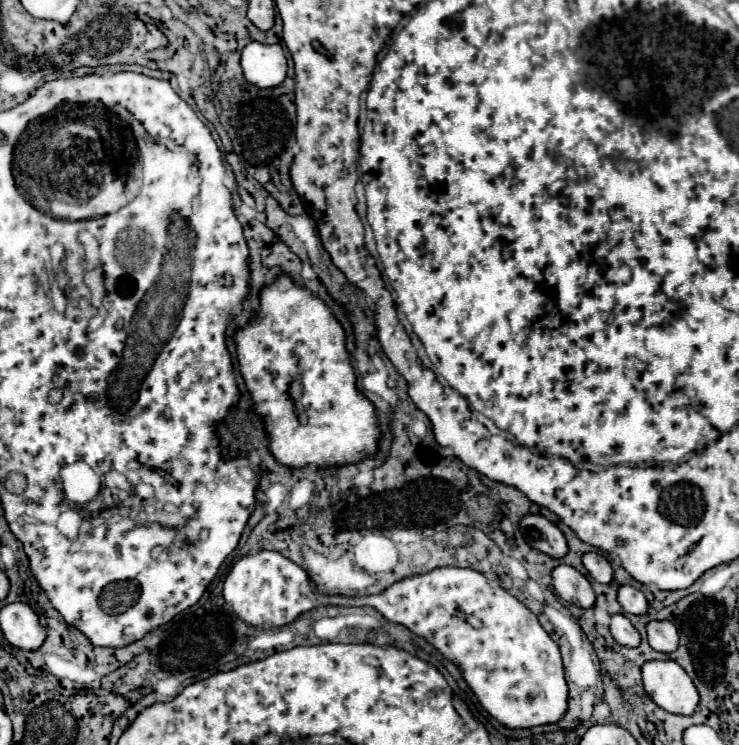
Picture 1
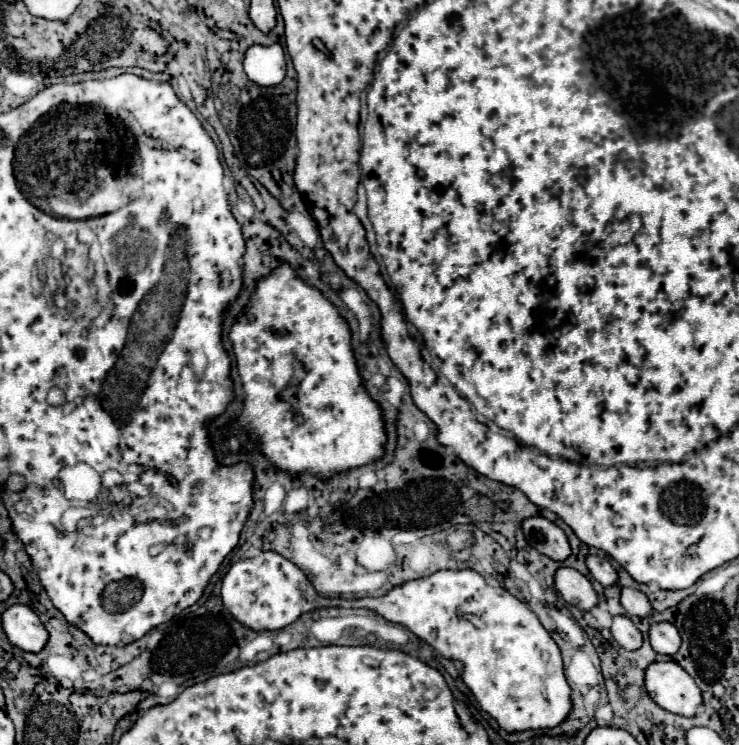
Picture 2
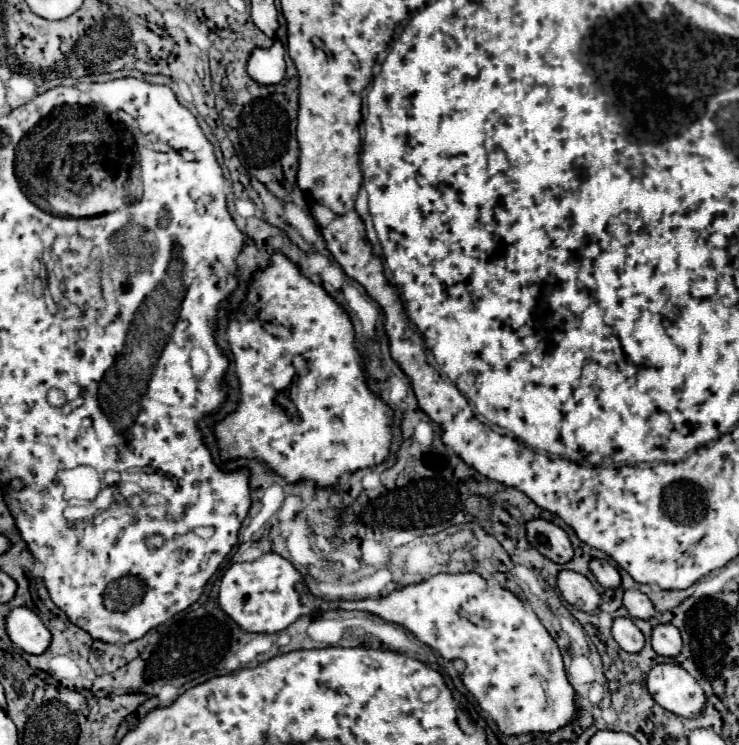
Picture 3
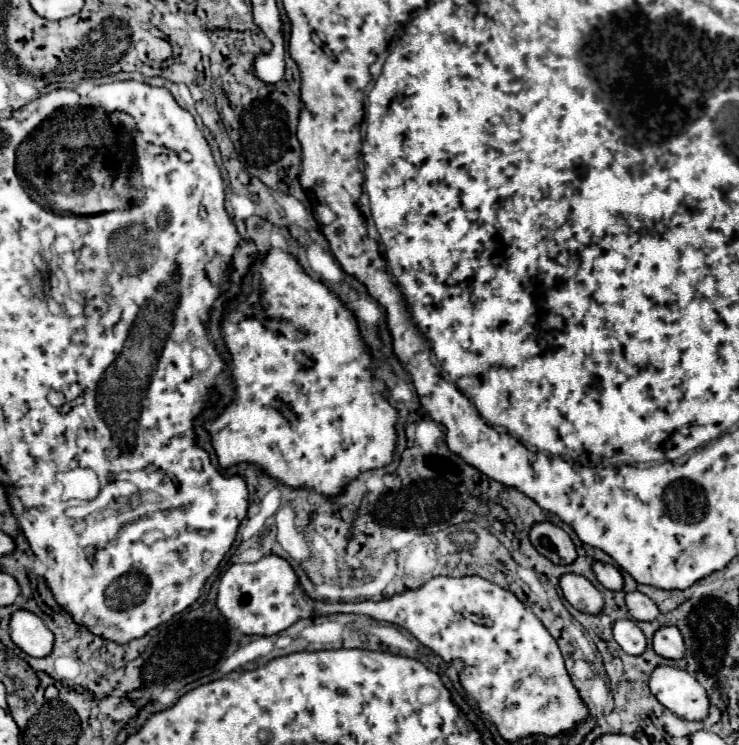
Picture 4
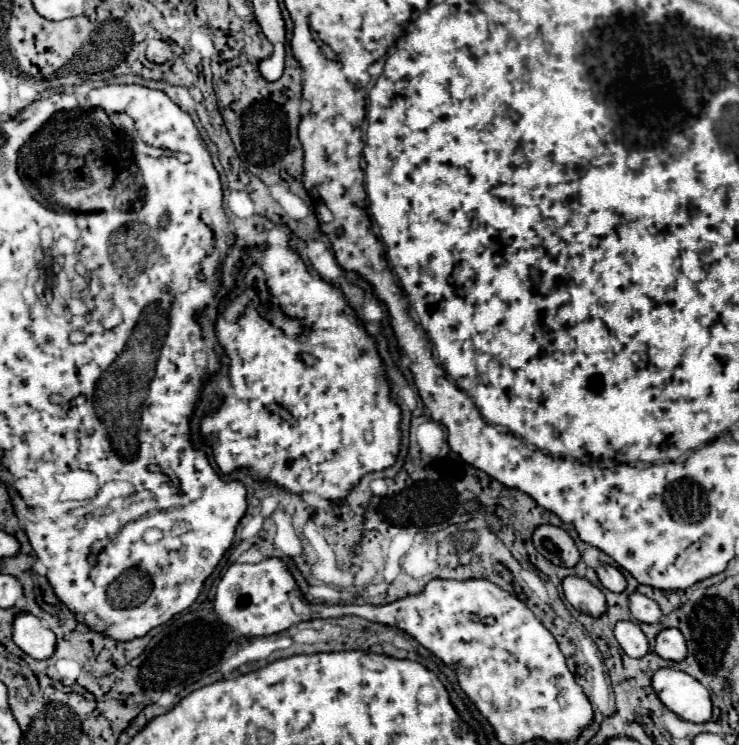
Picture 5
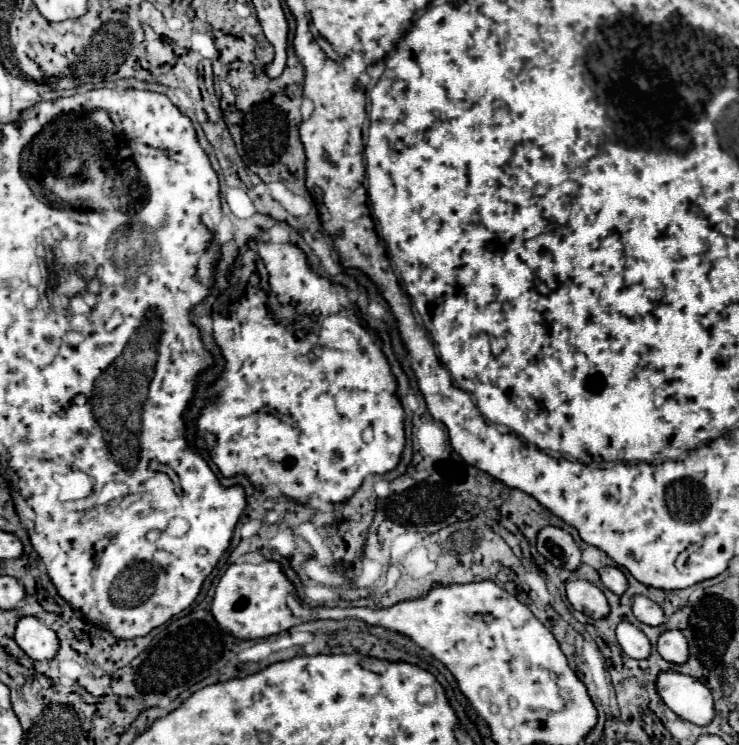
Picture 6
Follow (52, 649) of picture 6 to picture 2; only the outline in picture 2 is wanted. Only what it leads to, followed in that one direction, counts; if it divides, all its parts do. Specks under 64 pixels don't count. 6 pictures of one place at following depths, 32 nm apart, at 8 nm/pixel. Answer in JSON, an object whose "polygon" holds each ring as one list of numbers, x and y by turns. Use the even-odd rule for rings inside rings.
{"polygon":[[24,604,10,606,2,614,2,626,8,640,26,652,40,652,50,638,36,612]]}

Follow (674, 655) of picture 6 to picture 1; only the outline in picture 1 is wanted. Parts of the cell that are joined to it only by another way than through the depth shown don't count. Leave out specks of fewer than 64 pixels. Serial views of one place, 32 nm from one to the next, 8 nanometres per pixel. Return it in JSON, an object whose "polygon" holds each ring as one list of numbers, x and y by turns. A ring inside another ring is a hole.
{"polygon":[[662,620,662,622,650,622,648,624,648,642,656,652,670,654,678,648,678,630,672,622]]}

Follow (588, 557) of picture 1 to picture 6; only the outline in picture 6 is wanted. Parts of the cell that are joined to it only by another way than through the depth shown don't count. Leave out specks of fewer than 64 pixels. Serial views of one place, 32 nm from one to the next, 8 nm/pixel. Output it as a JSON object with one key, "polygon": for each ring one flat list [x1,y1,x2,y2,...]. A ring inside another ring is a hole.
{"polygon":[[600,568,600,578,608,590,622,596,628,588,628,580,620,568]]}

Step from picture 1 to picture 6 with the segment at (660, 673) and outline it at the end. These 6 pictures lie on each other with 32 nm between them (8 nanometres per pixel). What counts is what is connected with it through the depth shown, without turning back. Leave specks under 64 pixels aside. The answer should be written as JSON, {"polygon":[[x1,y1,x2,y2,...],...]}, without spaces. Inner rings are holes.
{"polygon":[[662,672,656,682,664,704,696,726,708,726,714,720,714,698,708,686,678,672]]}

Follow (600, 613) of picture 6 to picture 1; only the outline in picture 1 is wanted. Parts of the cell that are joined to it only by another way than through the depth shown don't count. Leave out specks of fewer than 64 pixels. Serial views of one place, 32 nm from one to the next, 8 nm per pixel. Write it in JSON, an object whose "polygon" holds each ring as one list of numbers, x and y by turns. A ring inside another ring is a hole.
{"polygon":[[560,564,552,572,552,586,558,596,578,608,592,608,596,602,596,594,586,576,582,576,572,566]]}

